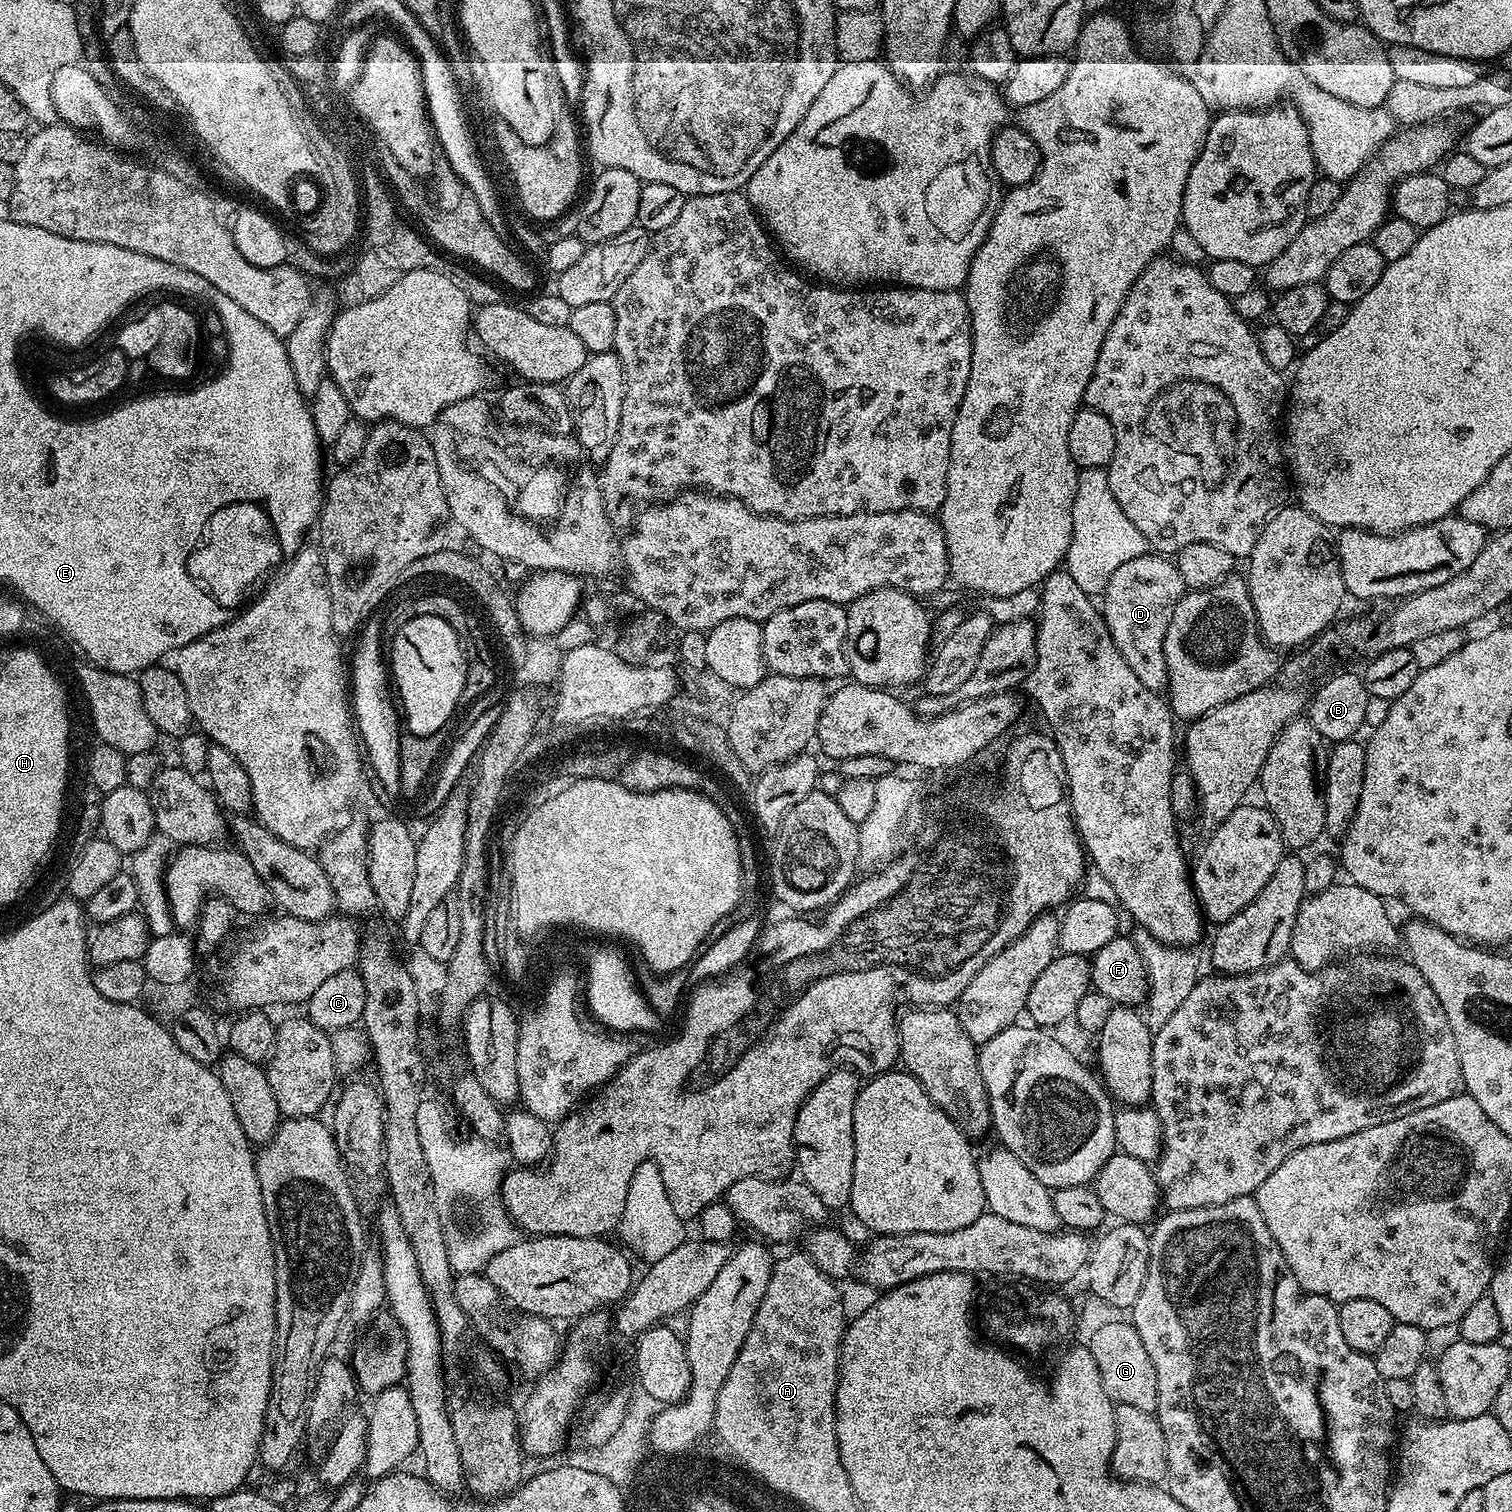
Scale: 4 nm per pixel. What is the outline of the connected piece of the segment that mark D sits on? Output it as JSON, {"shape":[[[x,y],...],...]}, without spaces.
{"shape":[[[1145,554],[1134,558],[1131,562],[1125,562],[1114,570],[1106,590],[1102,593],[1102,611],[1104,621],[1114,638],[1114,646],[1126,658],[1130,670],[1142,681],[1152,692],[1163,693],[1168,686],[1168,671],[1166,670],[1166,654],[1164,653],[1164,639],[1166,630],[1170,626],[1170,618],[1174,614],[1174,608],[1179,600],[1184,597],[1186,585],[1182,574],[1176,569],[1175,563],[1164,554]]]}

